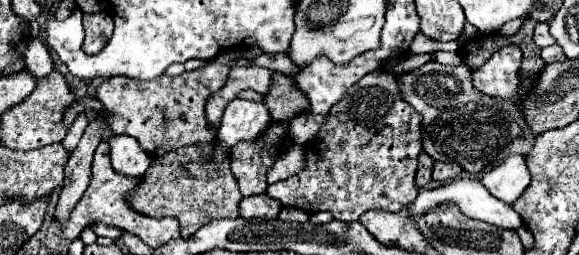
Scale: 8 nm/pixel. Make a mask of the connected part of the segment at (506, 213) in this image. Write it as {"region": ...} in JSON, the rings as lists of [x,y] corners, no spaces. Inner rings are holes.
{"region":[[[472,177],[446,183],[444,187],[438,187],[438,189],[432,189],[432,191],[420,191],[418,197],[416,197],[416,201],[408,207],[408,211],[430,211],[430,209],[436,209],[442,203],[458,205],[460,211],[466,217],[474,217],[474,219],[480,219],[484,223],[490,223],[490,225],[496,225],[496,227],[502,227],[502,229],[514,229],[516,231],[518,227],[522,227],[520,215],[510,205],[504,205],[502,201],[498,201],[496,197],[492,197],[486,191],[486,187],[478,179],[472,179]]]}

